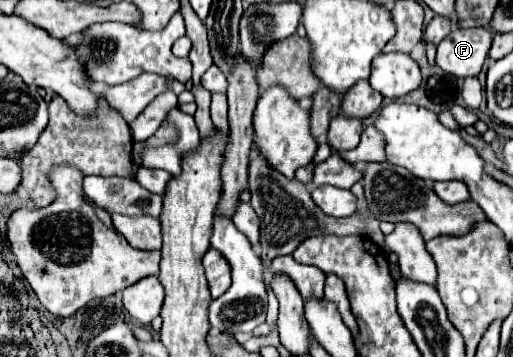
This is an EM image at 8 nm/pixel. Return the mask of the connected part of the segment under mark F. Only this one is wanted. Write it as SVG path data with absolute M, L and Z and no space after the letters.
M454 28L436 52L436 64L458 78L478 76L488 50L492 46L492 32L486 28Z

